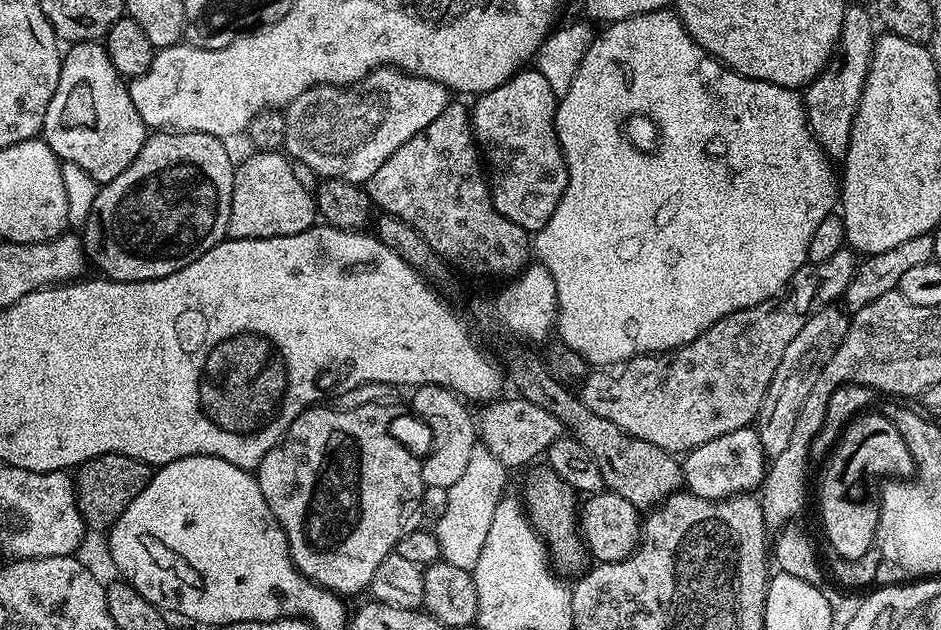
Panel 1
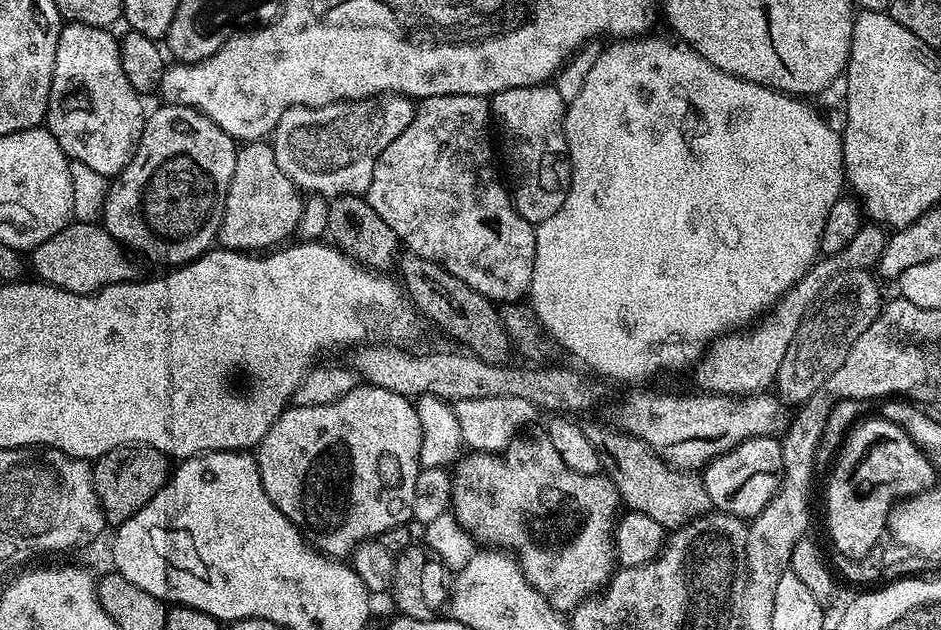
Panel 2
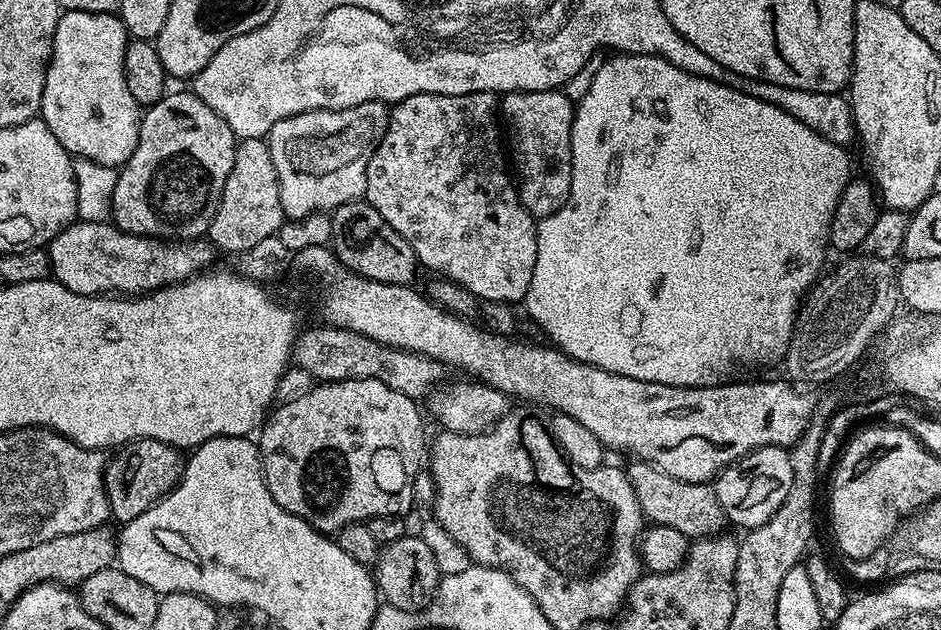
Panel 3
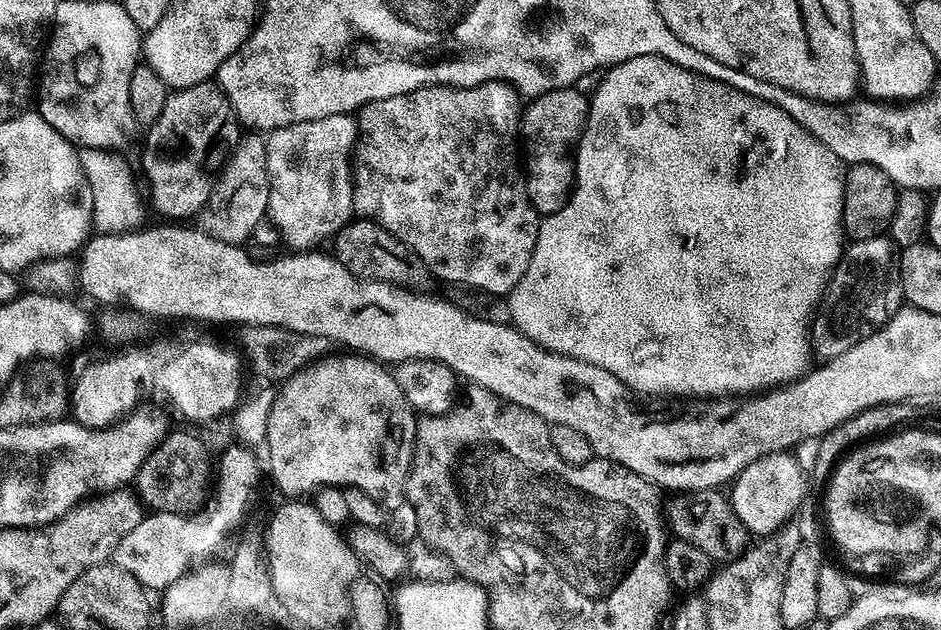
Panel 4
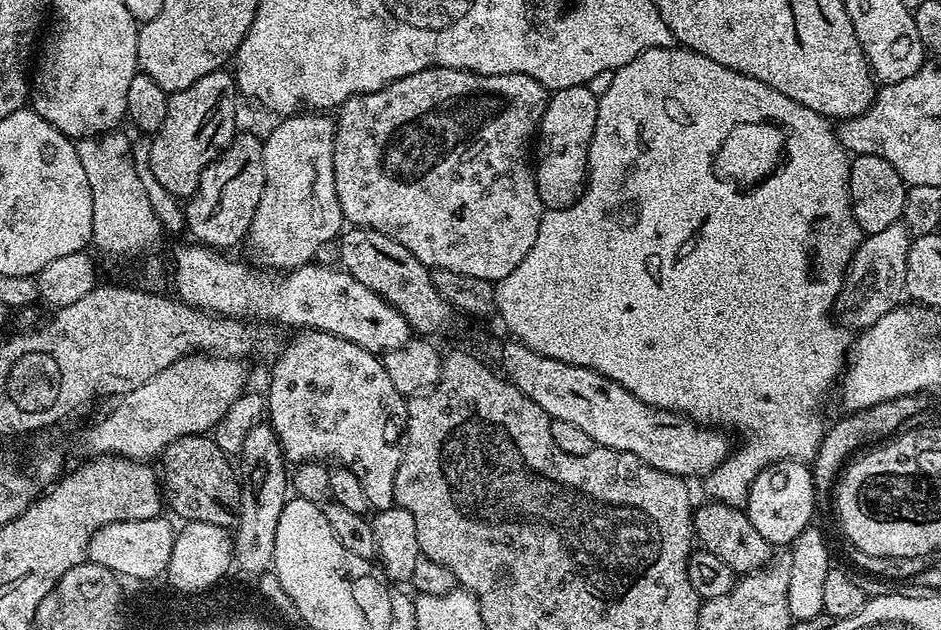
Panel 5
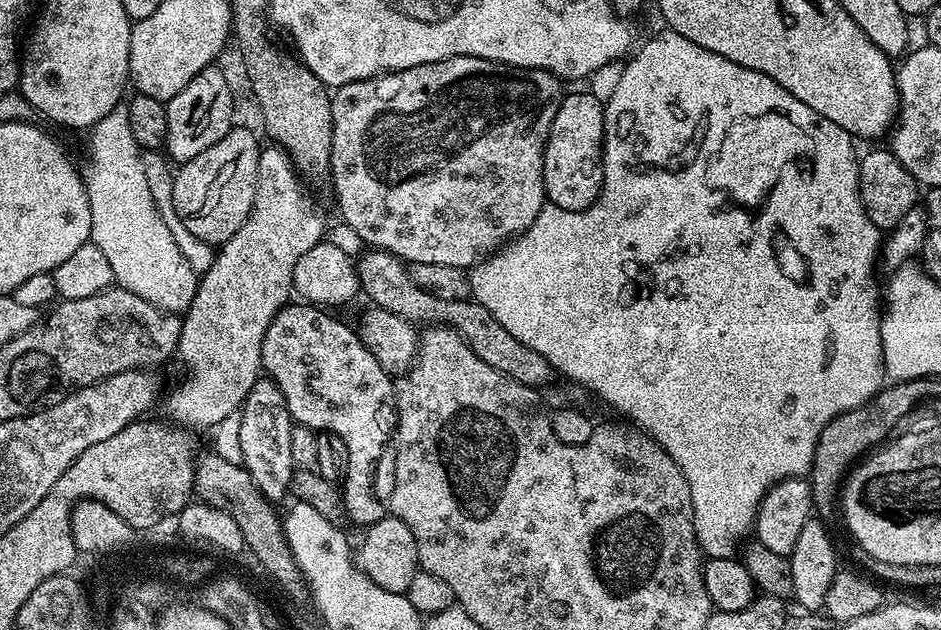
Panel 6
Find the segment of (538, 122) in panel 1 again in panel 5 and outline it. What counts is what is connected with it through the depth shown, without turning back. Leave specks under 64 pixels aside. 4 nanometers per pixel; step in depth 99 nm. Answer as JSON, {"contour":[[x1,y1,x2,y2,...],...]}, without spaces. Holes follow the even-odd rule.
{"contour":[[587,84,557,88,549,95,534,137,536,185,545,209,568,208,583,194,588,183,588,143,594,134,594,122,598,122,598,97]]}

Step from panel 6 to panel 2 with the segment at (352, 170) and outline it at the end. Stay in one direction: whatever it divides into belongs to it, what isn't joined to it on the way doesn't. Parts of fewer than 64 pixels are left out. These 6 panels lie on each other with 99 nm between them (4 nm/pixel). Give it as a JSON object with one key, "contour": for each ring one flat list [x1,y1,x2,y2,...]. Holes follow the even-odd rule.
{"contour":[[483,96,423,97,410,126,378,154,366,199,407,251,438,262,488,300,510,304,523,301,532,287,536,229,512,207,509,189,500,185,495,170,484,168,492,156,488,124,490,128,490,104]]}

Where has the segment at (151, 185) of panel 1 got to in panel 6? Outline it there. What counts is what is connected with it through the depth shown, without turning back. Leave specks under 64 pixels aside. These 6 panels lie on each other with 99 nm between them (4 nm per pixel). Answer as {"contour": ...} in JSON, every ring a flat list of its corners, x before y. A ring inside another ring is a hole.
{"contour":[[220,66,203,68,172,100,167,101,168,117,166,118,166,134,164,144,169,157,176,162,183,162,202,154,202,150,210,150,214,142,226,138,226,134,234,127,232,120,232,88,228,85,228,76]]}

